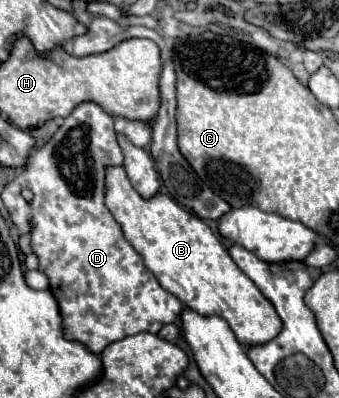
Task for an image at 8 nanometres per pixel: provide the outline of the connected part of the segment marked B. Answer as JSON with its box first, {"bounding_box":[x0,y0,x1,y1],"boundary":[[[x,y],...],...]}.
{"bounding_box":[106,167,282,347],"boundary":[[[122,167],[106,169],[106,207],[122,227],[130,245],[144,257],[146,267],[154,273],[158,283],[188,309],[206,317],[222,317],[236,339],[246,347],[264,345],[280,333],[282,319],[274,305],[238,269],[230,253],[200,217],[182,209],[166,195],[156,195],[148,201],[142,199],[130,185]]]}

